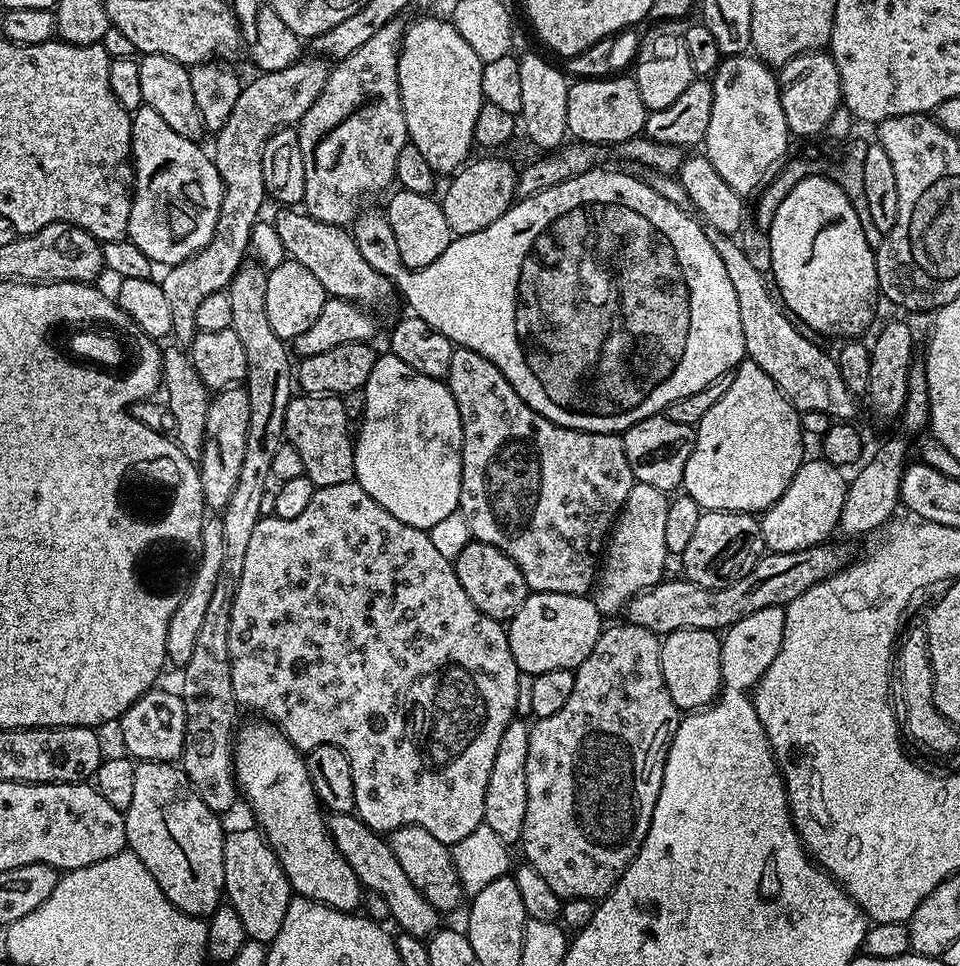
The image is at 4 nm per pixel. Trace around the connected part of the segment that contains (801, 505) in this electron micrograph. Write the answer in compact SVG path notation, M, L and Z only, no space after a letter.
M805 460L800 465L800 469L794 474L790 486L770 507L765 508L759 517L760 529L764 546L768 552L793 552L794 550L806 550L813 548L816 544L823 544L829 539L828 536L833 531L837 531L840 515L842 514L842 502L846 502L846 490L848 480L845 473L839 468L835 468L830 462L823 460Z

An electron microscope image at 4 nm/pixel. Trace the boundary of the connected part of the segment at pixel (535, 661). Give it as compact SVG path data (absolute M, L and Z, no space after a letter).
M529 591L526 602L522 602L518 614L514 614L506 624L510 654L521 673L527 674L529 677L542 674L546 670L558 670L559 668L575 670L594 650L594 642L598 642L602 631L600 620L602 620L602 613L593 606L587 595L571 596L557 592Z

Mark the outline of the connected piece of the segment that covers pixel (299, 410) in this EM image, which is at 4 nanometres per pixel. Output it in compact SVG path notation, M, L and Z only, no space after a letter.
M296 394L286 406L283 439L292 444L294 450L298 450L298 455L302 457L304 475L308 476L316 488L338 486L356 475L354 436L348 433L348 412L344 409L344 403L335 394Z

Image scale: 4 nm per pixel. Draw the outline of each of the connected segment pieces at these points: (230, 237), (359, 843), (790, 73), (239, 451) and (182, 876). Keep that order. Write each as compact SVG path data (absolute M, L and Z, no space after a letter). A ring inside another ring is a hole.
M320 54L312 56L310 60L307 58L297 60L295 64L286 66L286 70L260 72L249 84L247 81L241 87L238 102L234 102L234 110L230 110L230 118L226 118L226 126L222 126L222 130L215 133L216 149L211 149L210 155L213 162L216 163L216 169L224 183L224 197L218 214L218 226L205 248L198 250L190 258L171 265L165 271L168 273L159 281L174 317L172 336L175 343L181 346L191 345L196 336L198 306L202 306L202 302L206 302L206 298L210 298L210 294L225 291L249 255L252 228L261 219L260 211L264 208L264 200L266 201L264 183L262 182L262 150L266 146L266 142L279 128L291 128L299 125L301 118L306 114L306 110L310 110L310 106L314 106L318 94L322 94L322 90L326 86L326 78L330 71L329 61Z
M337 812L327 817L328 831L332 841L338 846L342 858L350 862L350 870L358 874L361 885L372 892L377 892L384 899L390 915L396 919L401 933L427 938L436 931L441 923L441 913L430 902L426 902L424 895L416 889L414 882L406 878L402 866L398 866L398 858L394 854L391 843L381 833L374 832L367 828L360 821L359 816L347 812ZM440 920L440 921L439 921Z
M824 50L804 52L782 65L778 72L778 79L780 81L780 97L782 98L782 114L786 114L786 126L789 133L793 137L816 136L819 132L823 133L827 129L830 118L842 104L838 66L832 61L831 55Z
M232 385L231 388L219 389L211 397L204 427L204 446L198 462L204 503L209 509L225 509L236 488L246 449L248 424L250 424L250 400L245 387Z
M146 760L136 764L136 773L134 774L134 799L130 801L127 812L124 813L124 829L126 830L126 838L128 839L127 847L142 861L146 866L146 870L150 870L150 874L154 874L154 882L158 882L158 886L162 886L162 894L166 894L166 898L178 910L182 910L191 916L201 918L210 918L214 914L214 910L219 908L224 896L224 871L222 870L222 846L226 835L226 828L220 825L221 817L210 810L210 806L206 806L206 802L202 802L202 798L198 798L198 794L192 788L192 783L188 780L187 774L183 767L177 766L172 762L163 760Z

